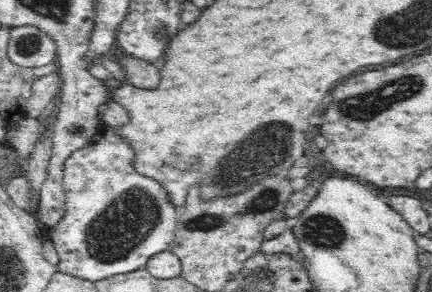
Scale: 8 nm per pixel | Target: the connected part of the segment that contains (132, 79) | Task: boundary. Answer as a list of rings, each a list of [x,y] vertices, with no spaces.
[[[113,51],[117,63],[120,64],[127,84],[137,88],[157,88],[159,86],[160,69],[158,64],[135,59],[123,52]]]

